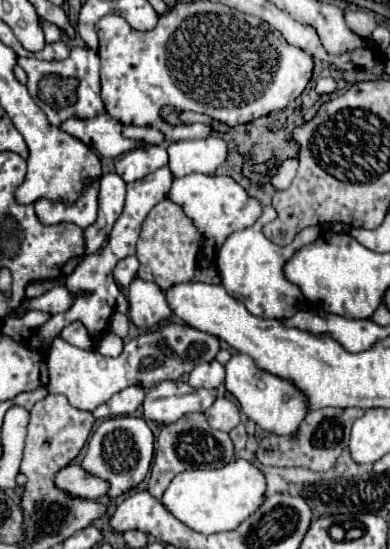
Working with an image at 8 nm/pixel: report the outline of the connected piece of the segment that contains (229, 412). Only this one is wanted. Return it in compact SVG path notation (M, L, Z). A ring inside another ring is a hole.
M225 396L217 398L215 404L209 410L205 410L205 418L211 428L223 430L223 432L231 432L241 422L239 408Z

